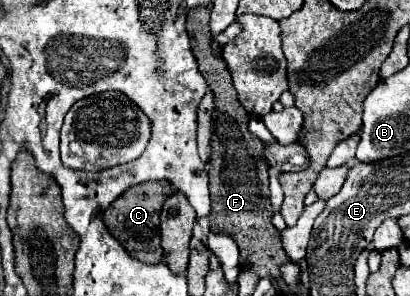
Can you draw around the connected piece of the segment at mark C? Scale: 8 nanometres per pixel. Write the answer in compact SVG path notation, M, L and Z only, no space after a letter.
M167 179L161 181L147 181L135 187L129 187L123 195L119 195L111 207L103 213L103 221L111 235L139 261L143 263L159 263L163 261L161 237L159 237L159 211L165 199L171 195L171 183Z

